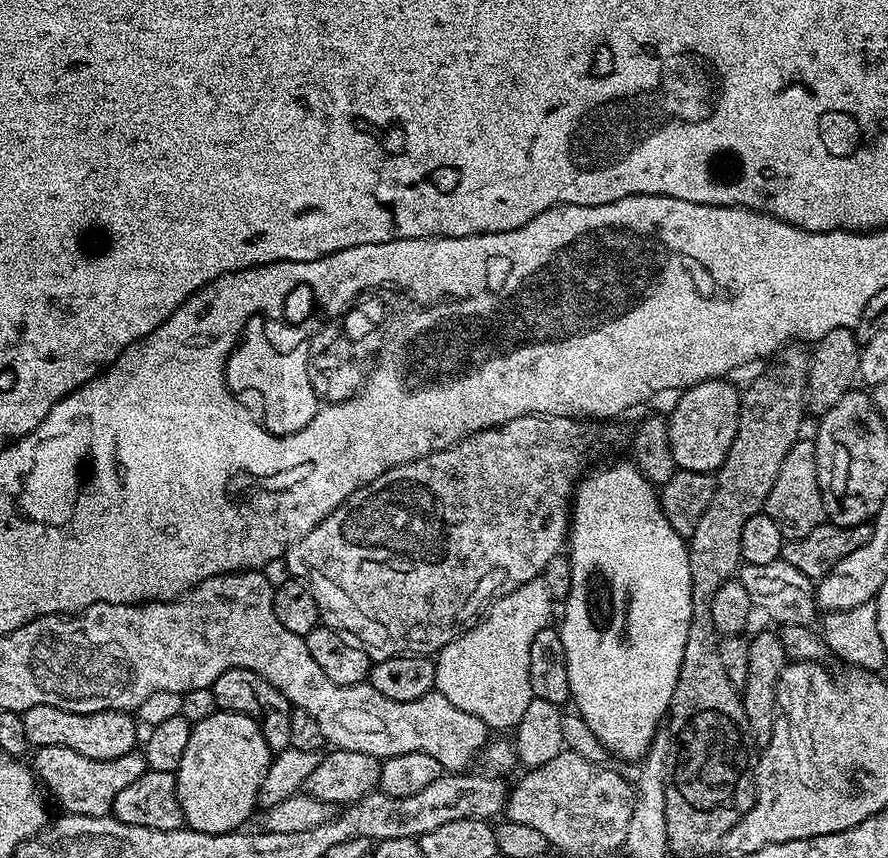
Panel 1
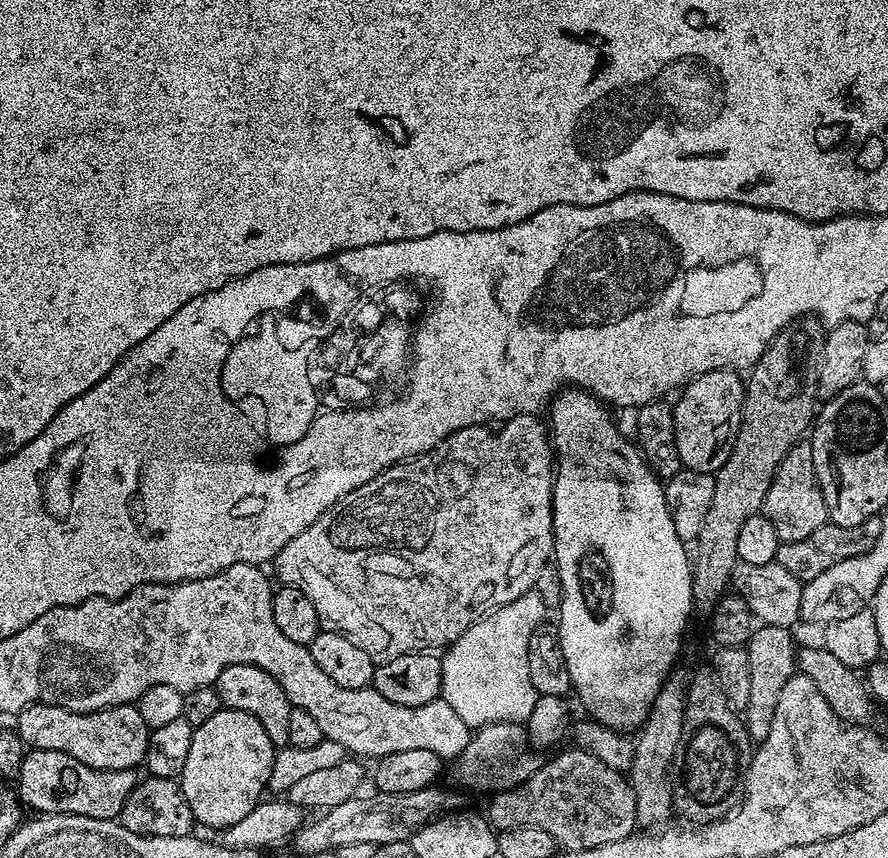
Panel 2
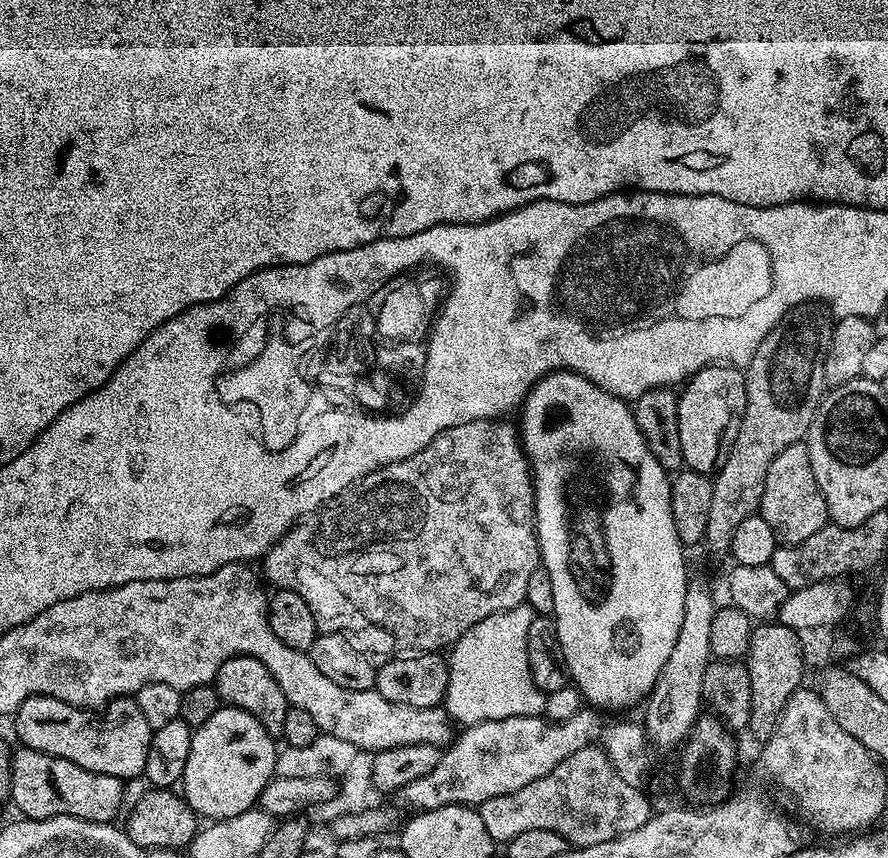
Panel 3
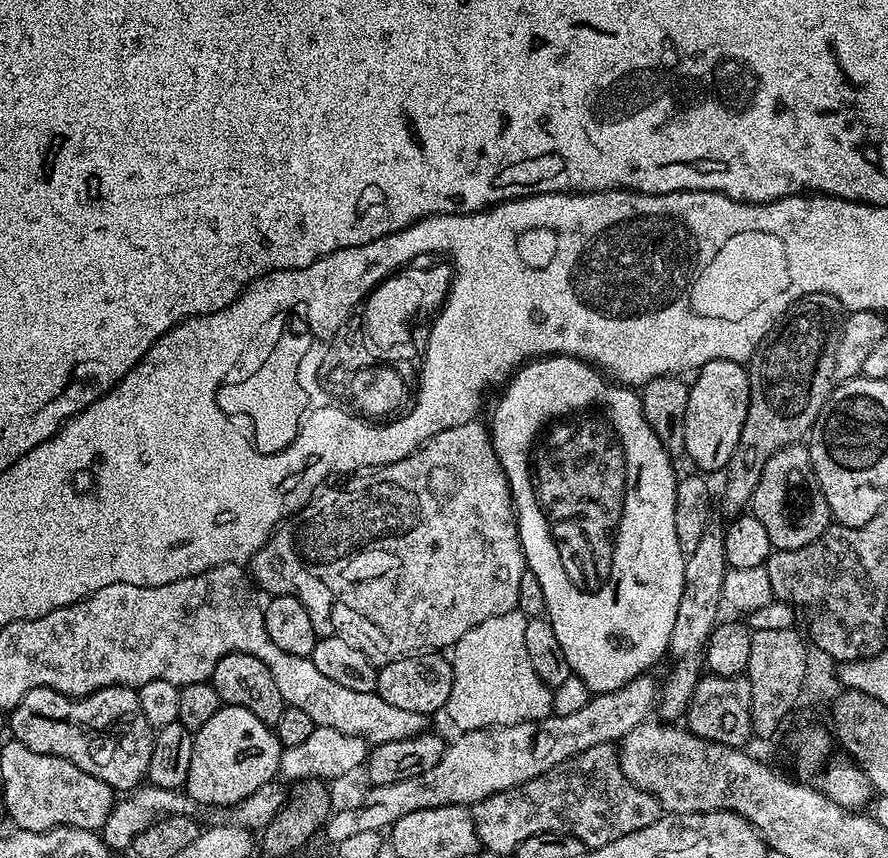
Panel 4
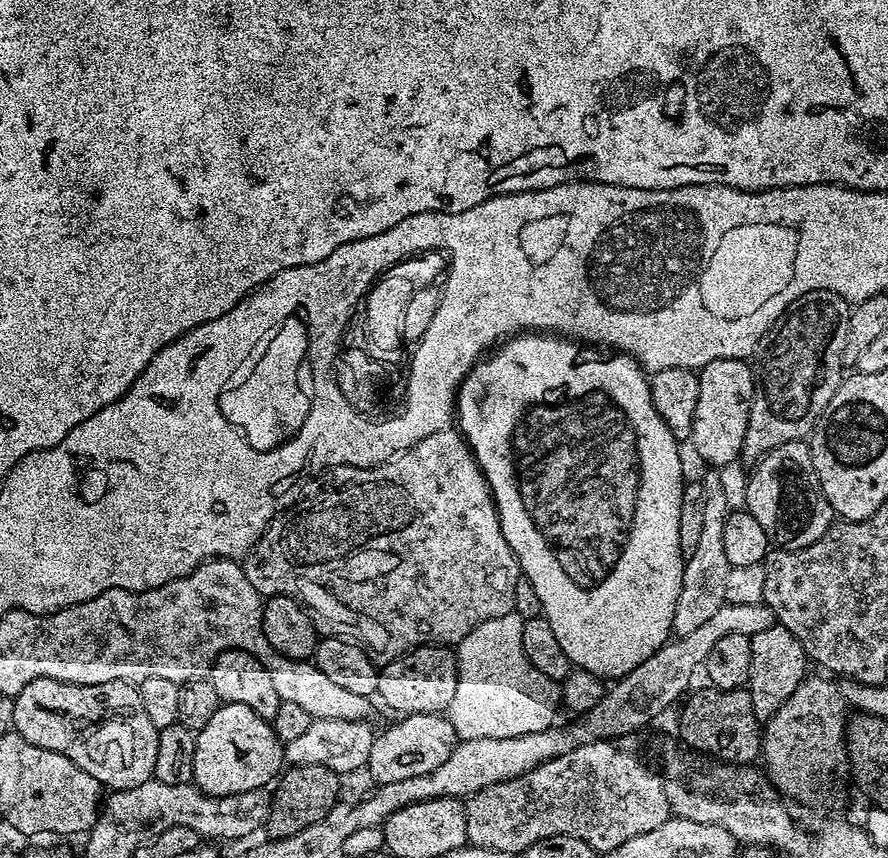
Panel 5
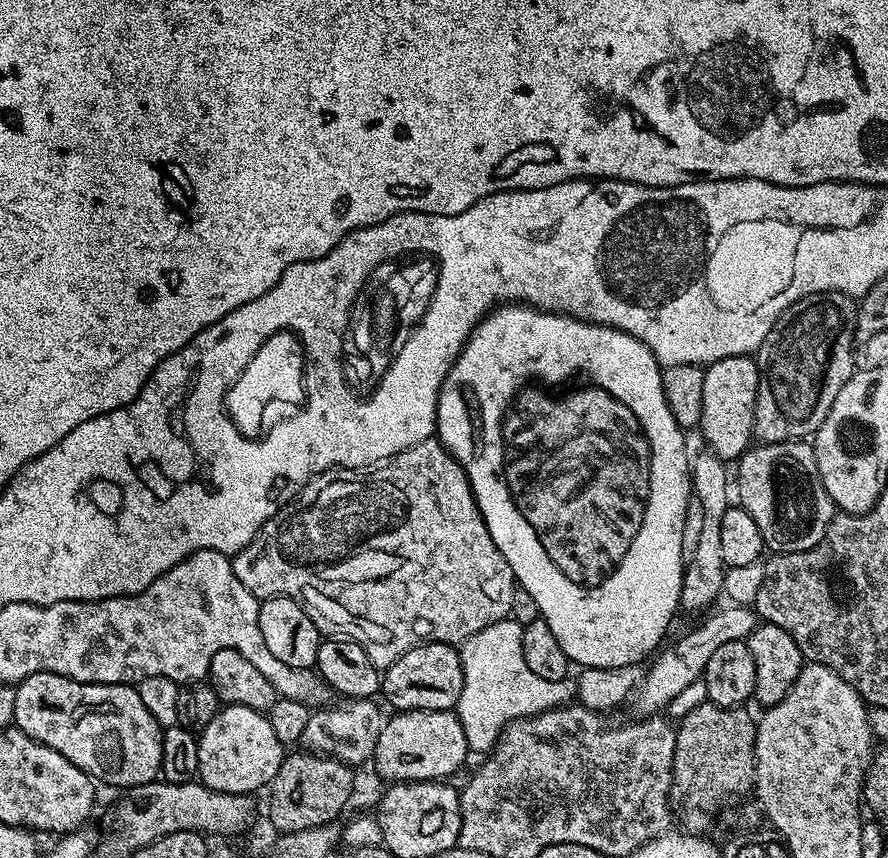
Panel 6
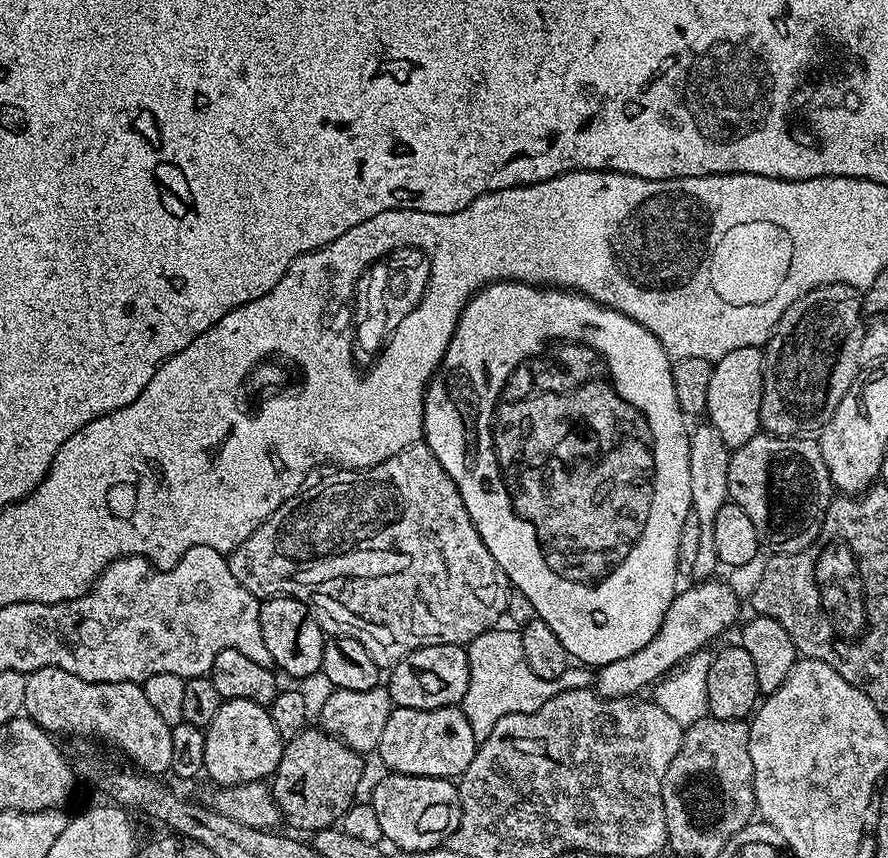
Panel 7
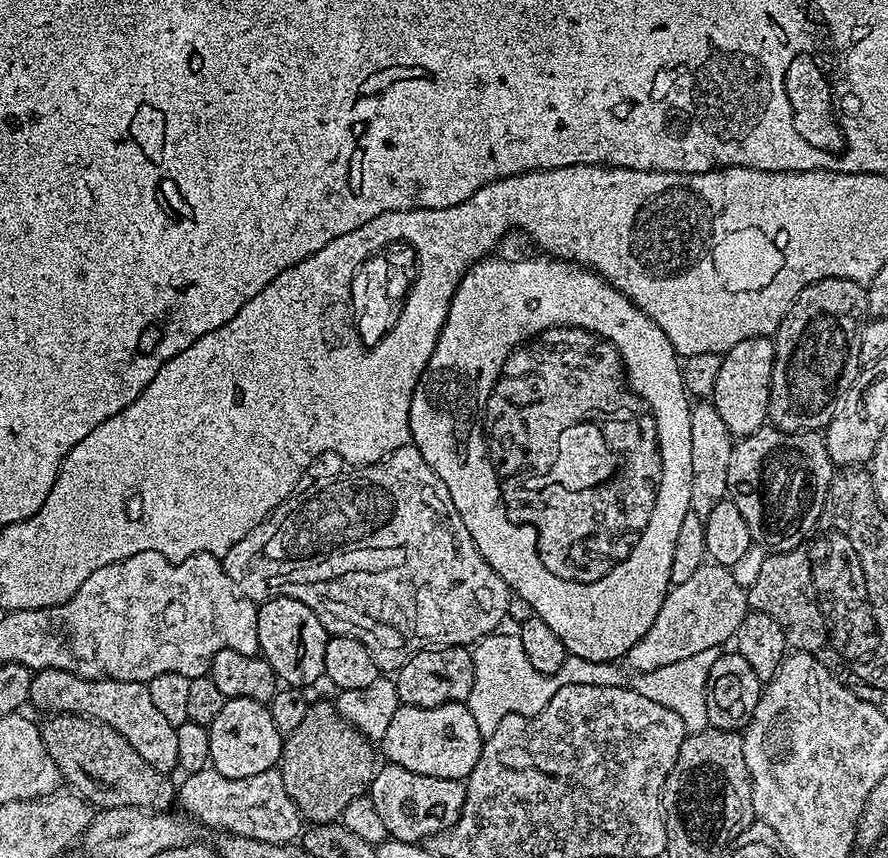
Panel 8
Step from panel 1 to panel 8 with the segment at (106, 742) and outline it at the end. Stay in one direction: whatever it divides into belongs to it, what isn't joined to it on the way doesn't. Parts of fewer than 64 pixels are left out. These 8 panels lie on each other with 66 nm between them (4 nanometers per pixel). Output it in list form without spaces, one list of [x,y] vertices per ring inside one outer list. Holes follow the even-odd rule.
[[[41,668],[30,682],[31,707],[41,708],[44,714],[83,714],[105,720],[154,770],[175,773],[178,768],[178,734],[176,725],[166,722],[154,706],[147,684],[121,680],[87,680],[57,668]]]

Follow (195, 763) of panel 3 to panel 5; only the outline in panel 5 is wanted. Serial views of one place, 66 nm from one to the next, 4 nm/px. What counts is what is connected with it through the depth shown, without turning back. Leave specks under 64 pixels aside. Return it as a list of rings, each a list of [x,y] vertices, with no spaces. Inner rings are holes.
[[[221,703],[214,718],[210,718],[210,722],[206,722],[206,726],[196,733],[192,783],[211,796],[246,794],[246,790],[268,788],[281,775],[284,767],[284,745],[274,734],[271,723],[258,718],[258,714],[246,706]]]

